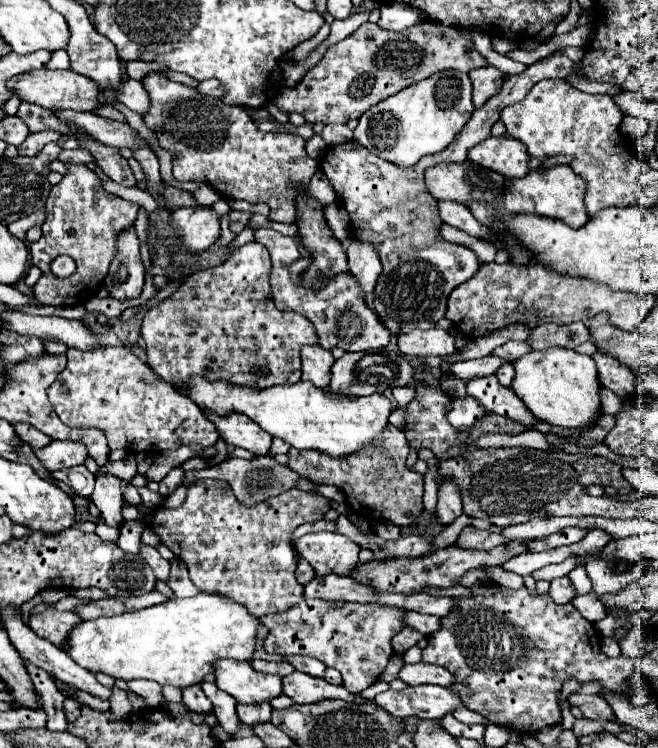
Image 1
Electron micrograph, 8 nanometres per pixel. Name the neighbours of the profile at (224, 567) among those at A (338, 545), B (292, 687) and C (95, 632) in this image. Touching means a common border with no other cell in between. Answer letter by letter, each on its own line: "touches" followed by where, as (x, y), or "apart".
A: touches (296, 550)
B: apart
C: touches (234, 599)

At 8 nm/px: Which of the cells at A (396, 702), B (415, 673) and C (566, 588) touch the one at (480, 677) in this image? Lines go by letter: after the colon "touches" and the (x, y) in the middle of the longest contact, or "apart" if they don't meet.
A: touches (459, 694)
B: touches (442, 667)
C: touches (554, 600)

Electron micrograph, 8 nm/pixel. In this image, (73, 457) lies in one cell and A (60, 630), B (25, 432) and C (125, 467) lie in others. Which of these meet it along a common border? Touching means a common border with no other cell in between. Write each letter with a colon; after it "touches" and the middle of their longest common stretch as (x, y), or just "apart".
A: apart
B: touches (44, 446)
C: apart

